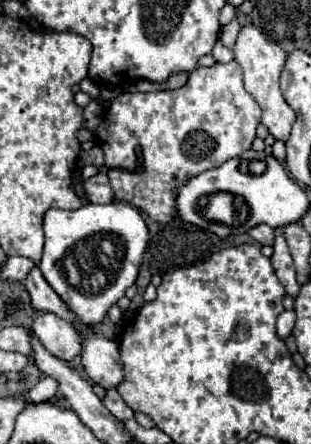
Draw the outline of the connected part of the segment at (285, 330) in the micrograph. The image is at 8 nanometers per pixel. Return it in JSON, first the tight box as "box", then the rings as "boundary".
{"box":[277,311,295,341],"boundary":[[[283,311],[279,315],[279,319],[277,319],[277,335],[279,335],[279,339],[285,341],[291,335],[293,327],[295,327],[295,313],[293,311]]]}

